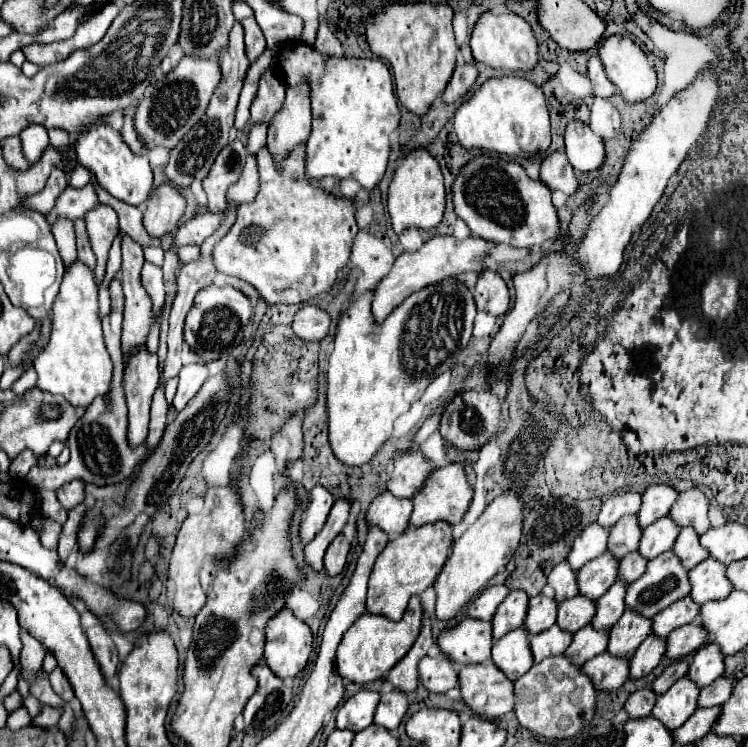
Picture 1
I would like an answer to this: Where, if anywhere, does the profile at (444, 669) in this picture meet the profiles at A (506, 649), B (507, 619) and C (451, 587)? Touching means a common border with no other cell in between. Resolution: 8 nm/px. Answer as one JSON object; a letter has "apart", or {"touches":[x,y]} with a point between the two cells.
{"A":"apart","B":"apart","C":"apart"}

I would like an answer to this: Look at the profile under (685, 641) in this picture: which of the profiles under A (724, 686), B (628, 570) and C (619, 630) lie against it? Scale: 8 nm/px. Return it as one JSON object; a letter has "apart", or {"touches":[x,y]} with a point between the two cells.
{"A":"apart","B":"apart","C":"apart"}

